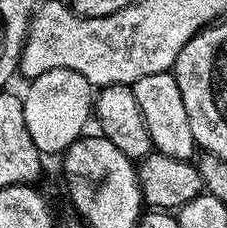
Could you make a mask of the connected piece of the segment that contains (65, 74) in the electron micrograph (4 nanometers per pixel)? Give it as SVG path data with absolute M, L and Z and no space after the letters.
M69 69L46 71L46 75L31 78L27 85L28 90L22 93L22 100L26 131L30 131L34 147L38 147L41 155L63 154L78 138L85 136L87 129L84 128L88 121L90 125L94 113L94 86L81 73Z

